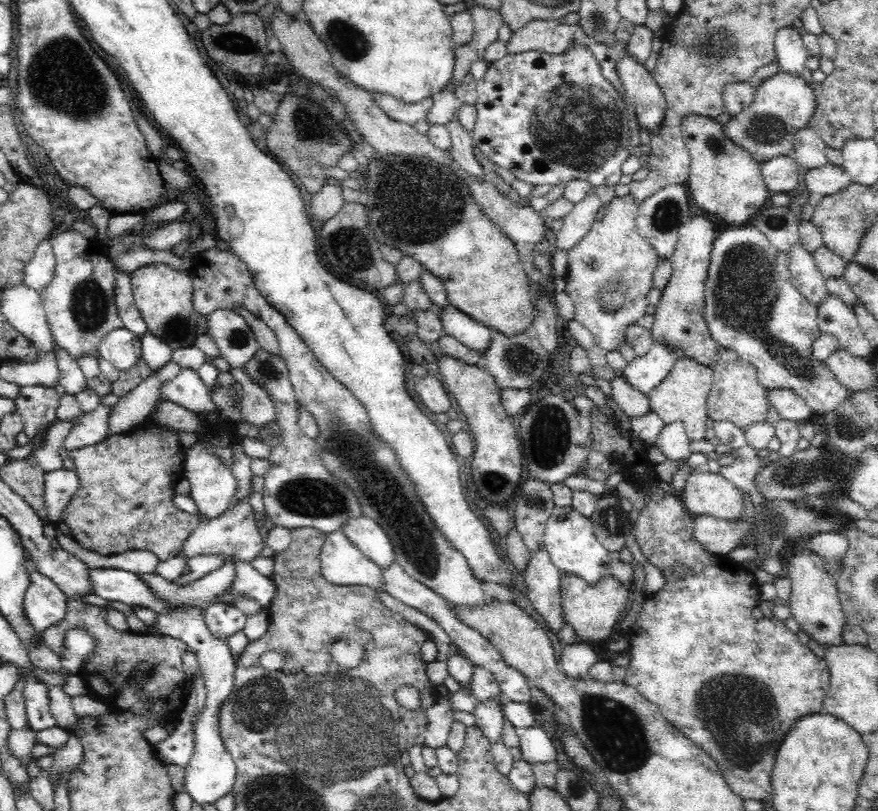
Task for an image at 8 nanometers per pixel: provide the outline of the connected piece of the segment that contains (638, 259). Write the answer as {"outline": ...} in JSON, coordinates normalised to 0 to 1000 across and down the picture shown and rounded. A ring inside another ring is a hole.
{"outline":[[[699,242],[687,268],[674,275],[670,289],[645,311],[647,319],[644,359],[655,377],[655,393],[677,414],[690,435],[705,433],[713,407],[736,387],[736,363],[744,355],[744,335],[751,321],[724,279],[727,252],[715,242]]]}

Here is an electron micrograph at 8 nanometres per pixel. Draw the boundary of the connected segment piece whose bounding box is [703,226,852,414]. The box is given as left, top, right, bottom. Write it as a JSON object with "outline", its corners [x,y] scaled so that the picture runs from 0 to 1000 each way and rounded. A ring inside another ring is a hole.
{"outline":[[[847,279],[818,285],[808,316],[801,360],[801,388],[810,417],[818,427],[841,435],[841,440],[859,451],[863,470],[872,481],[897,477],[920,498],[926,509],[950,508],[957,498],[968,493],[968,481],[950,466],[940,446],[932,445],[925,436],[925,424],[936,412],[932,400],[932,381],[929,375],[920,372],[903,351],[896,327],[897,313],[879,303],[872,290],[863,281]]]}

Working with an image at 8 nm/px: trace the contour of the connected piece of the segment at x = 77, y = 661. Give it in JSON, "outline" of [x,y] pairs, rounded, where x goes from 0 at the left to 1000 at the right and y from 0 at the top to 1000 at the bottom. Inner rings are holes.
{"outline":[[[82,773],[74,777],[69,801],[71,827],[80,832],[91,832],[98,811],[105,804],[107,804],[107,785],[98,776]]]}

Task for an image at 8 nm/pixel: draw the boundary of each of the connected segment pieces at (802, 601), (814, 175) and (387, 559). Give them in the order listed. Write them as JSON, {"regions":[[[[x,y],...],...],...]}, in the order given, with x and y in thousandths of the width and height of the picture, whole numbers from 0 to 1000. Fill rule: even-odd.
{"regions":[[[[913,676],[903,683],[897,694],[897,713],[901,718],[901,732],[897,746],[901,760],[927,792],[936,797],[957,797],[959,772],[965,769],[965,760],[960,755],[956,732],[953,731],[952,709],[941,705],[940,692],[921,678]]],[[[941,201],[938,205],[923,208],[917,216],[919,234],[925,239],[934,239],[938,243],[961,234],[968,226],[970,226],[970,221],[959,203],[950,205]]],[[[413,634],[400,639],[388,649],[391,657],[433,700],[437,702],[449,692],[446,666],[437,652],[423,639]]]]}

